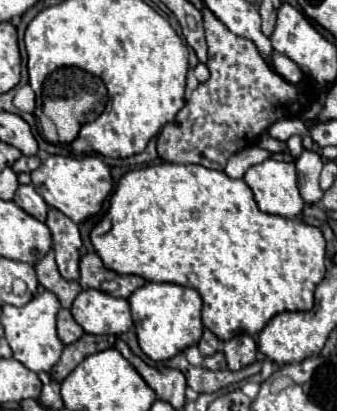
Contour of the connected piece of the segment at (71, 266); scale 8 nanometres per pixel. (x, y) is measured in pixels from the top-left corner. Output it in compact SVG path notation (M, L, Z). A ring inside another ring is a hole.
M58 209L48 211L46 225L52 233L52 249L56 253L56 265L60 275L66 281L78 279L78 261L80 261L80 231L74 221L70 221L64 213Z

